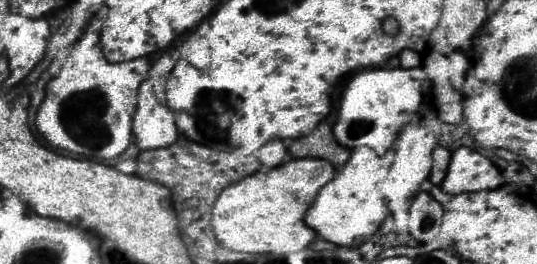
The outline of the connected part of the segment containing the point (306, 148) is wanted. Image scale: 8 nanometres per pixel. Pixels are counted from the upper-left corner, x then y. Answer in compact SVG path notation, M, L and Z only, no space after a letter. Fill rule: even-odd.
M325 119L307 137L299 137L299 139L291 141L289 155L291 157L301 157L301 159L303 157L325 159L333 167L341 167L347 161L349 151L335 143L335 139L331 135L331 123Z

